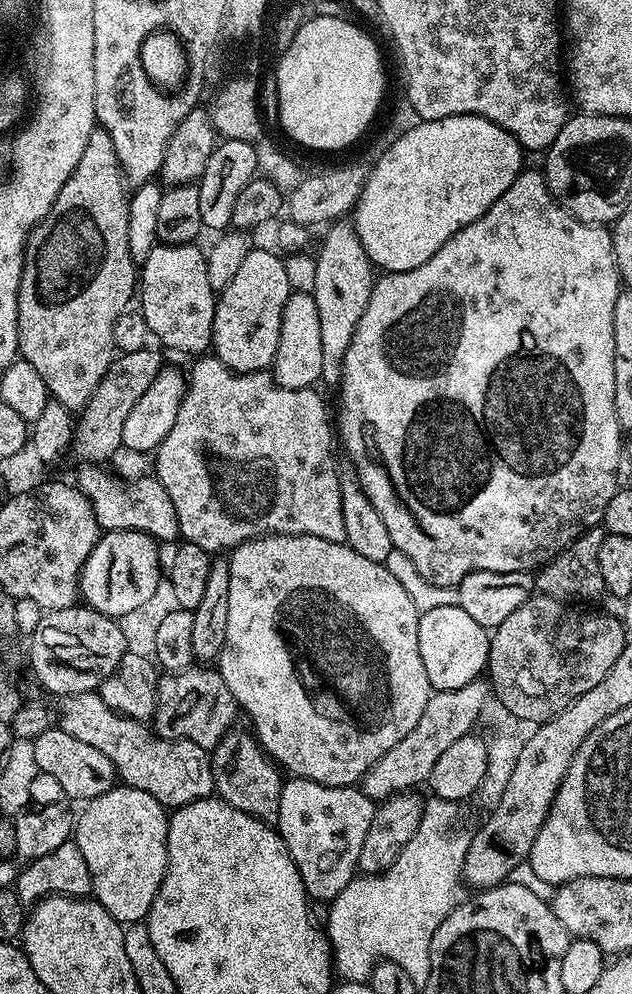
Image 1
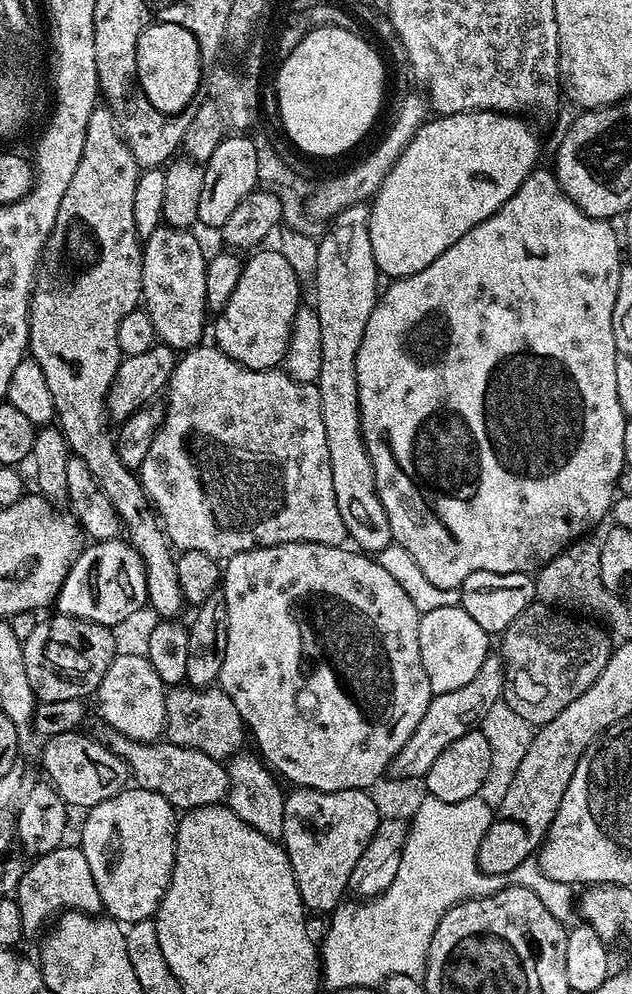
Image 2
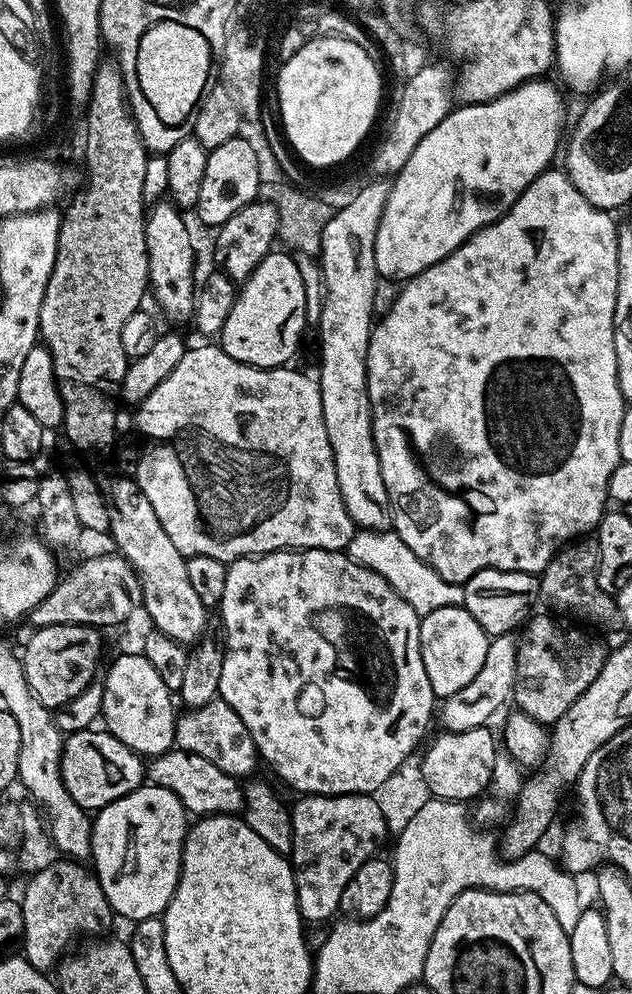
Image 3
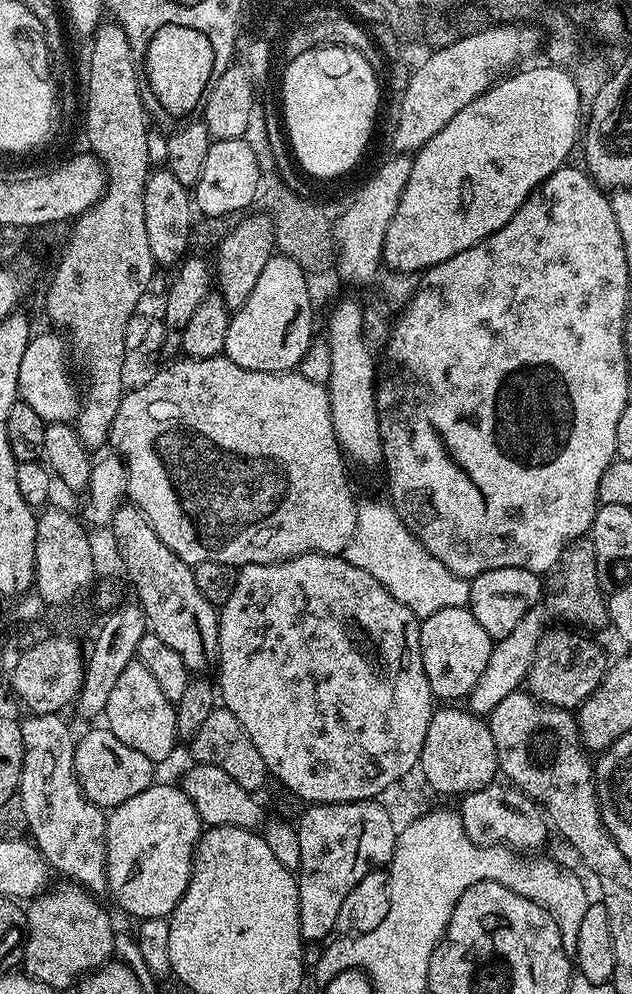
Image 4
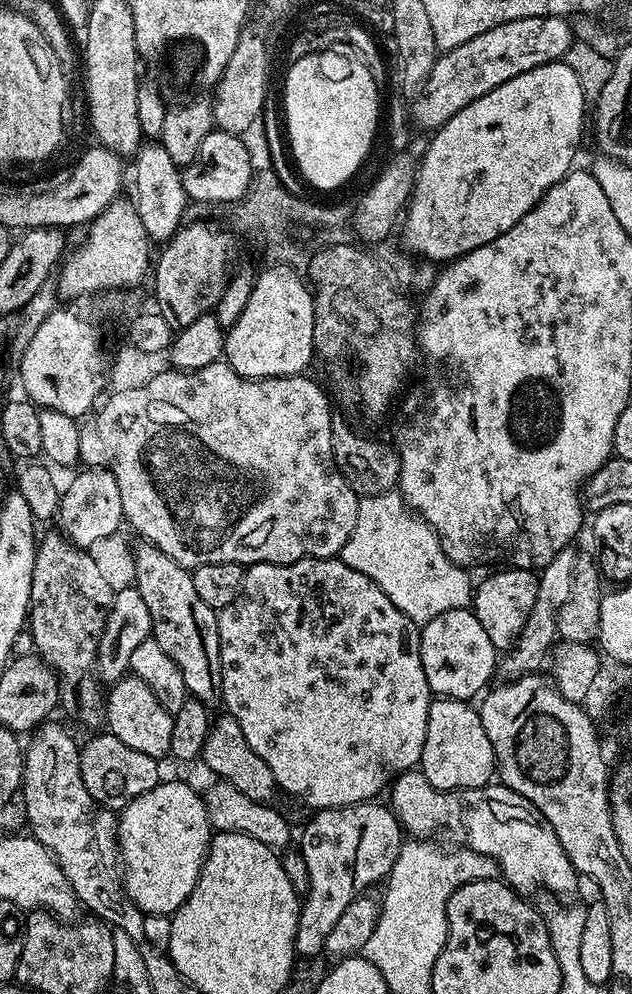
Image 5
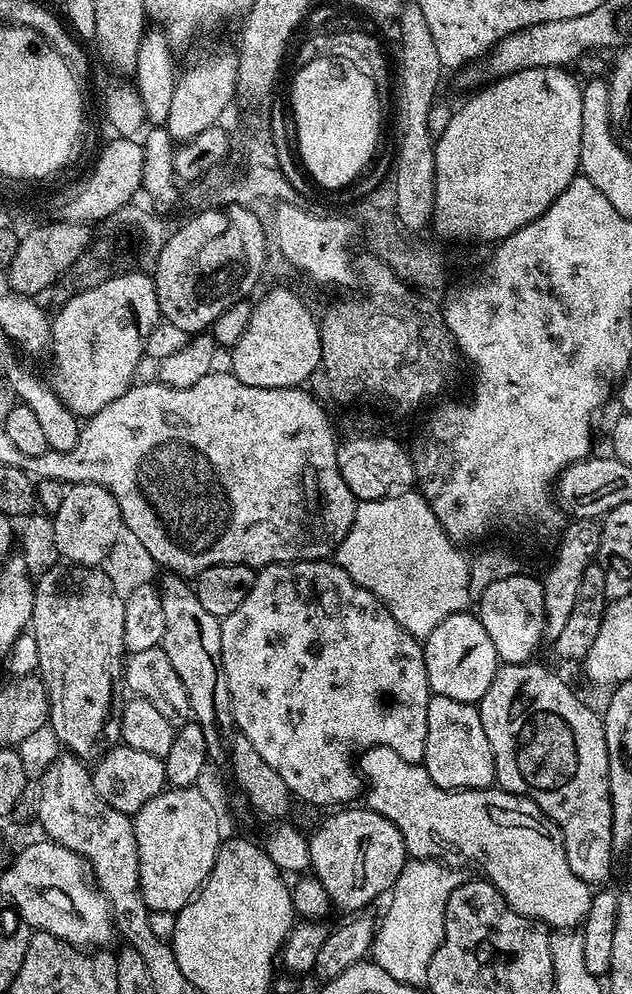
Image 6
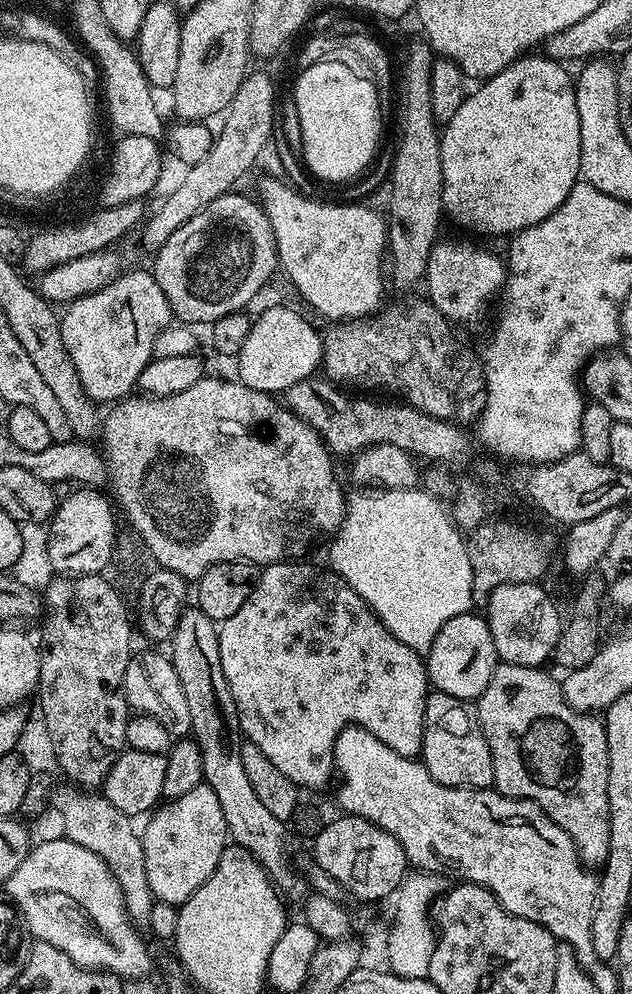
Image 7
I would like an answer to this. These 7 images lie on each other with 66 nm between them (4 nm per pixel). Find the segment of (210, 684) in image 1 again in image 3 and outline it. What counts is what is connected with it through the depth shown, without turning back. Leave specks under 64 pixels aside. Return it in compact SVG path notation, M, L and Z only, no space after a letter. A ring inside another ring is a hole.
M219 698L206 702L206 706L190 708L177 715L175 747L214 762L219 770L237 778L251 777L251 772L255 770L256 764L258 765L258 753L254 738L250 738L250 730L246 730L242 718L234 714L228 703Z

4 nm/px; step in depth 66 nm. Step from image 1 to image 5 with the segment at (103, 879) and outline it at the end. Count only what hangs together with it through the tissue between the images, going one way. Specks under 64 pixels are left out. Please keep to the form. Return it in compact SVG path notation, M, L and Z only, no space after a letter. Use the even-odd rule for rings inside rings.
M167 780L134 798L118 816L124 894L149 916L171 916L190 898L214 835L205 797L180 780Z

